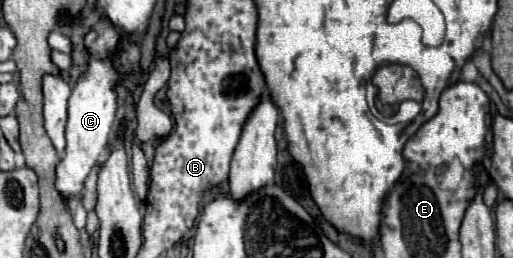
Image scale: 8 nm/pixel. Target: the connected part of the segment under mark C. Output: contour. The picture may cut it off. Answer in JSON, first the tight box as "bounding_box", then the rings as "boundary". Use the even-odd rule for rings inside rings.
{"bounding_box":[55,19,119,203],"boundary":[[[105,19],[97,21],[91,27],[89,35],[85,37],[85,47],[91,55],[89,67],[87,67],[85,75],[81,75],[81,79],[73,87],[73,93],[69,99],[69,117],[67,117],[67,129],[65,129],[67,147],[57,165],[57,177],[55,177],[55,189],[65,203],[81,199],[85,179],[89,177],[91,169],[99,163],[99,157],[103,157],[111,127],[115,123],[117,97],[115,97],[113,85],[117,79],[117,73],[111,67],[111,61],[107,55],[117,47],[117,43],[119,43],[119,33]]]}

